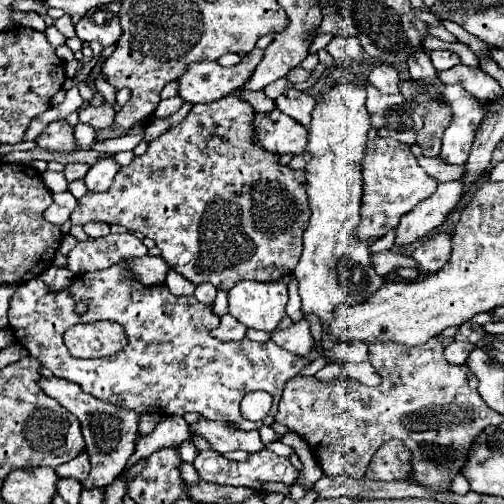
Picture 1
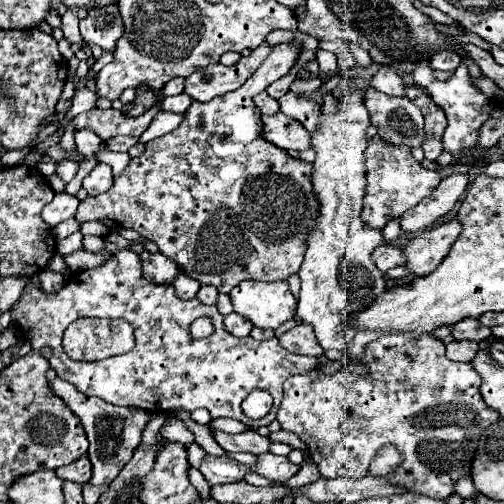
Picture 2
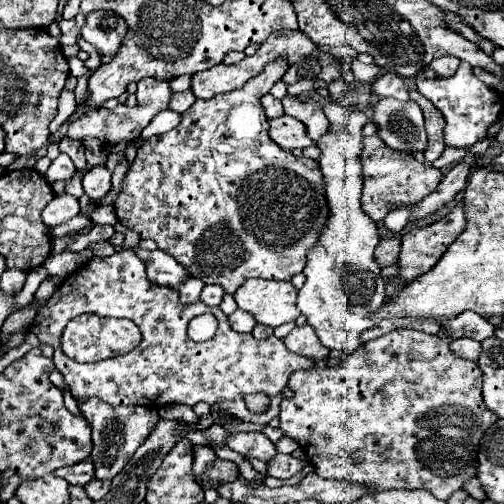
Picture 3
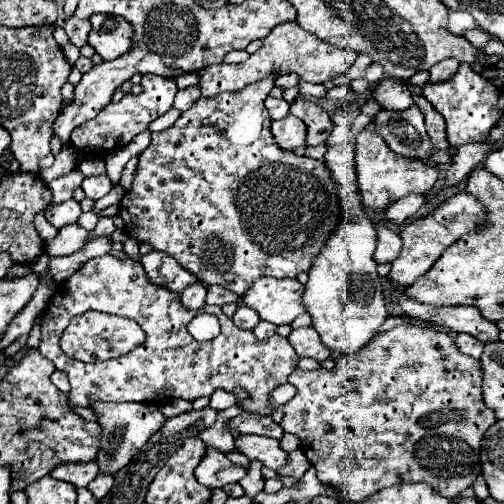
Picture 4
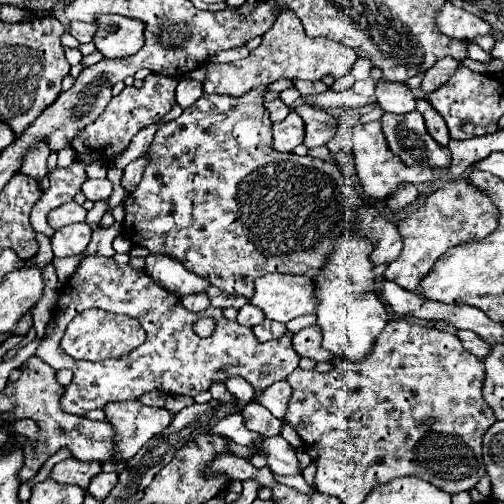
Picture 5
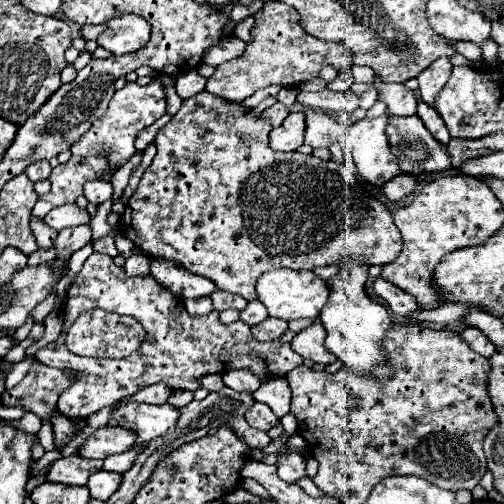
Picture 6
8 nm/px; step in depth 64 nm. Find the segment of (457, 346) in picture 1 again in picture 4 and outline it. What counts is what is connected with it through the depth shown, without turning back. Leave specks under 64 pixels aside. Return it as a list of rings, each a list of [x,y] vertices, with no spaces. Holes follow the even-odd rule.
[[[458,334],[456,344],[458,344],[460,352],[464,352],[466,356],[472,356],[472,358],[480,358],[484,352],[484,344],[470,334]]]

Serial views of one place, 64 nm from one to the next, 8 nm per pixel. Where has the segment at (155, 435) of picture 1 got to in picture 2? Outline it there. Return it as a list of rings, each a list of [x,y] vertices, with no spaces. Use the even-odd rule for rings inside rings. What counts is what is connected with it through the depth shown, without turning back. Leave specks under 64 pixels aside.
[[[174,418],[166,420],[166,428],[162,432],[162,438],[166,442],[184,442],[184,444],[194,442],[194,434],[180,420],[174,420]]]

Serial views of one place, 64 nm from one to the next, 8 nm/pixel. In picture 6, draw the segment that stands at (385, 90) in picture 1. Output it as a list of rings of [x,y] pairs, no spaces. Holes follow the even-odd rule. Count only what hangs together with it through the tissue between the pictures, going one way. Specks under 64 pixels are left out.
[[[376,82],[378,98],[384,98],[384,104],[388,106],[388,114],[394,116],[412,116],[416,114],[416,94],[414,90],[406,88],[404,84],[382,84]]]

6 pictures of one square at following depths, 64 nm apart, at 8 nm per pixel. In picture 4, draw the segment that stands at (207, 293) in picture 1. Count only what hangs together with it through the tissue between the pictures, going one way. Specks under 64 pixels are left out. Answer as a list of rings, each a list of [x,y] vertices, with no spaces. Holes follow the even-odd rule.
[[[208,286],[208,296],[206,296],[206,304],[216,304],[216,306],[224,306],[224,304],[240,304],[240,296],[236,296],[234,292],[228,292],[226,288],[220,286]]]

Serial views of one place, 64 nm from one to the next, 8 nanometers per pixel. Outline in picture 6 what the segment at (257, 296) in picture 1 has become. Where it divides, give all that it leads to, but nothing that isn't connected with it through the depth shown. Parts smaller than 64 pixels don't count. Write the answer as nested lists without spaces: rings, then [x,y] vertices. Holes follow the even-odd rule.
[[[278,268],[266,272],[264,276],[260,276],[256,284],[256,292],[258,292],[258,300],[266,304],[270,316],[282,318],[286,322],[300,320],[300,318],[318,318],[320,310],[324,308],[330,296],[330,288],[326,280],[316,276],[312,270],[292,270],[292,268]]]

